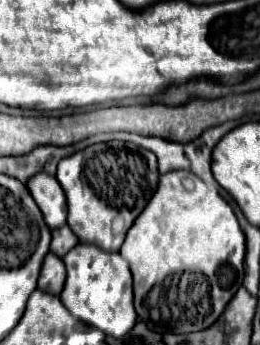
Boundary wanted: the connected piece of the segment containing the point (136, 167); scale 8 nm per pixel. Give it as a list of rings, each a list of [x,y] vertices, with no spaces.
[[[102,142],[62,158],[56,178],[66,192],[68,226],[78,240],[118,252],[128,228],[154,196],[160,174],[150,150],[130,142]]]

